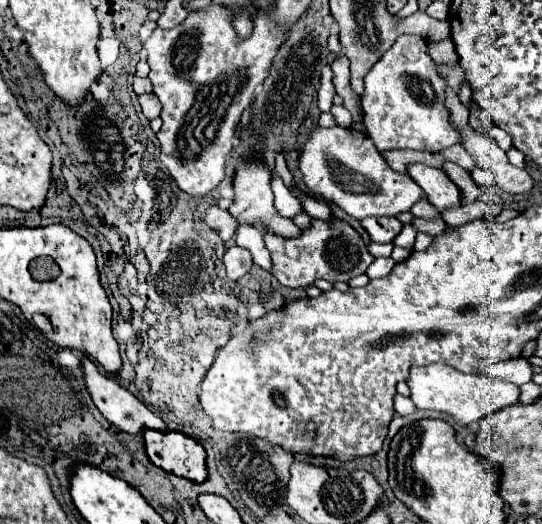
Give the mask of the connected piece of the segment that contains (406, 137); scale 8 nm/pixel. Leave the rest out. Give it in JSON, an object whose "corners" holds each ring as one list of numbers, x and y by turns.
{"corners":[[403,34,395,40,395,44,379,58,379,62,369,70,365,76,365,92,361,96,363,106,363,124,375,142,377,150,399,150,399,148,411,148,411,150,425,150,425,152,441,152,443,148,449,148,451,144,459,142,459,134,449,124,449,110,443,104,443,88,445,82,437,74,433,60,427,54,427,42,419,36]]}

